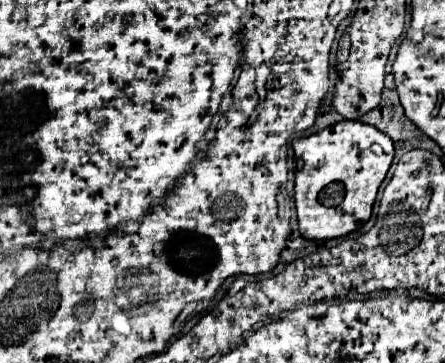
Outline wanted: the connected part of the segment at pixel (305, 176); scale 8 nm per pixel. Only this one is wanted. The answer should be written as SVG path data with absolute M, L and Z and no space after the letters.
M342 120L312 136L294 140L296 212L300 234L308 240L340 238L368 222L376 192L394 158L392 140L372 124Z

